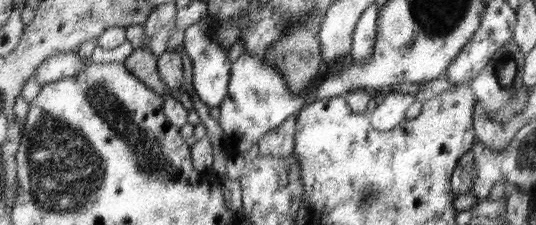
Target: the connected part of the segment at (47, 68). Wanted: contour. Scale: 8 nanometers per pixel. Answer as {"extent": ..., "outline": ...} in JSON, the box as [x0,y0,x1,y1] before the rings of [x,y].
{"extent":[35,52,85,84],"outline":[[[74,52],[56,53],[36,70],[35,76],[41,84],[52,83],[65,77],[76,75],[85,67],[85,58],[82,58]]]}

